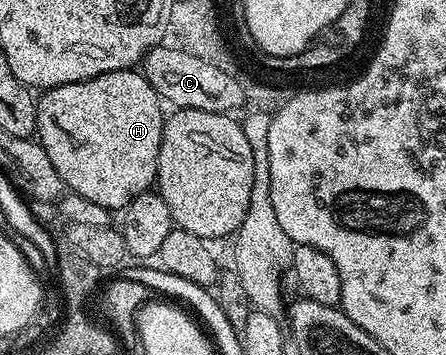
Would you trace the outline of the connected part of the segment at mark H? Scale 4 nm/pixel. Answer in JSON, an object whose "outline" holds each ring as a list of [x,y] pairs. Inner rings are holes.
{"outline":[[[127,68],[98,74],[89,80],[47,89],[41,96],[44,97],[36,100],[35,135],[46,150],[46,158],[54,162],[54,170],[58,170],[67,191],[82,194],[82,198],[90,198],[90,202],[98,202],[103,208],[123,210],[138,194],[155,185],[166,112],[160,109],[160,96],[143,71]]]}

